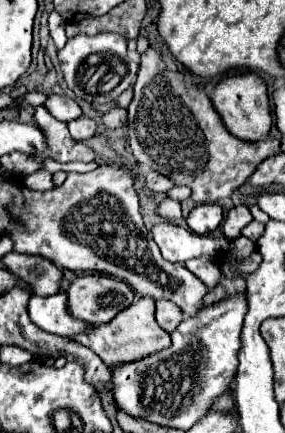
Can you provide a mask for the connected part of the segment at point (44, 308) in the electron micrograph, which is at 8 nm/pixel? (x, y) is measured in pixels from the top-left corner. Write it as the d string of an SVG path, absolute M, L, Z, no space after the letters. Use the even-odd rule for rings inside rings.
M58 292L54 296L30 296L28 302L28 314L30 320L42 328L44 332L50 334L58 334L58 336L74 336L86 328L90 328L90 324L76 320L68 314L68 304L66 304L66 294Z

